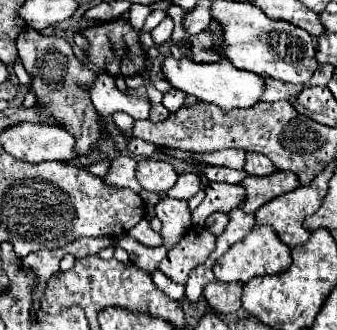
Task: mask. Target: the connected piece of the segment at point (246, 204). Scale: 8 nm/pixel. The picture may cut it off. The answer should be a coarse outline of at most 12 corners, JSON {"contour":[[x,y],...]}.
{"contour":[[292,171],[242,181],[242,209],[256,213],[270,199],[296,189]]}

